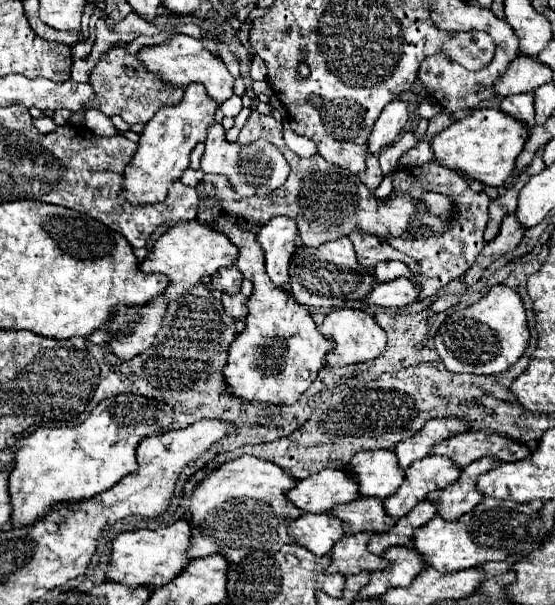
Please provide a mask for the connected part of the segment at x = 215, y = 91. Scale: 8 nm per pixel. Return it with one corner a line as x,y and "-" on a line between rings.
173,35
169,41
145,45
139,51
139,63
143,63
147,71
163,79
163,83
173,87
187,87
189,83
205,85
207,95
211,95
211,99
215,99
219,105
223,105
229,97
233,97
233,77
229,75
225,63
213,57
203,47
201,39
193,39
189,35

